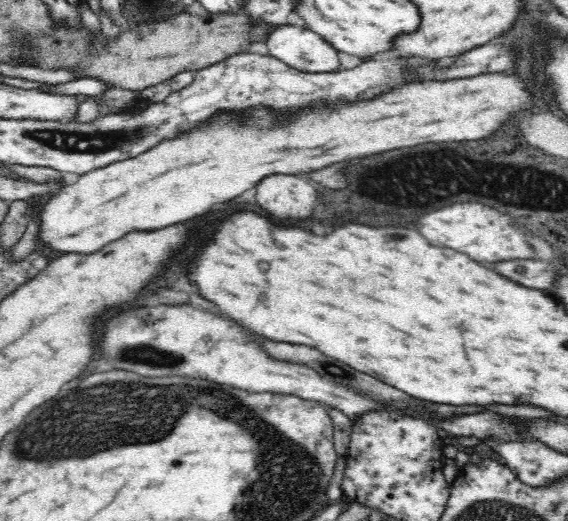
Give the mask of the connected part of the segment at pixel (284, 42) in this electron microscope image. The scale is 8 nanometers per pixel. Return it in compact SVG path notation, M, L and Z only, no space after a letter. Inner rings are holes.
M278 25L266 44L272 56L300 72L337 73L342 67L339 51L310 28Z

